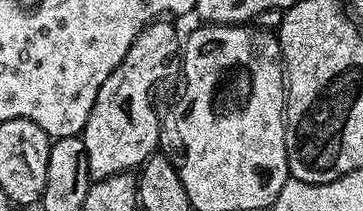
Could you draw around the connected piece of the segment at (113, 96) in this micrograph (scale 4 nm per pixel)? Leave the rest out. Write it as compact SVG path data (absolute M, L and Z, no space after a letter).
M171 21L151 22L130 44L122 64L114 68L106 84L98 88L98 100L90 108L82 135L93 179L135 171L157 153L160 118L152 107L152 85L167 72L175 58L177 61L182 50L182 34L168 22Z

